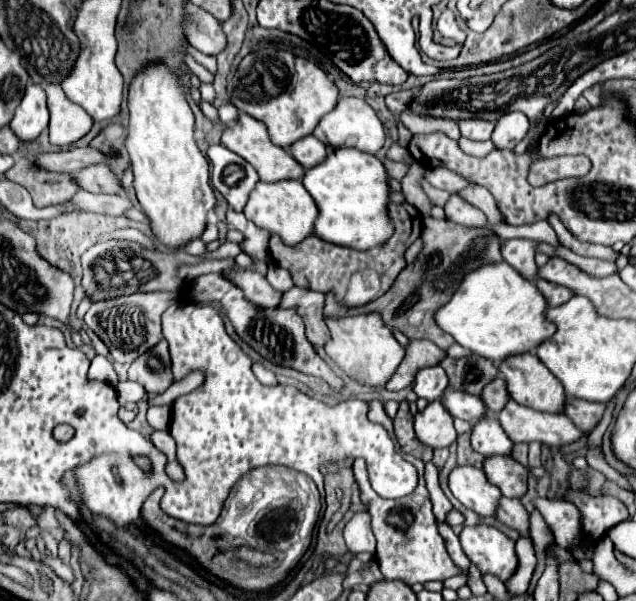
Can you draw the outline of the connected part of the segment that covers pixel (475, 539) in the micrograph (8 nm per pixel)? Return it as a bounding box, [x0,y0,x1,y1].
[459,526,515,582]

